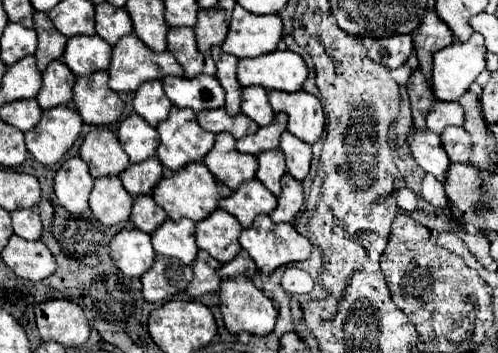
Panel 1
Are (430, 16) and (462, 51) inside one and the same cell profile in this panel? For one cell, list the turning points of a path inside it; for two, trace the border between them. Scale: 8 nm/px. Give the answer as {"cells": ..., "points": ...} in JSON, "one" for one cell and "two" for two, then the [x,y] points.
{"cells":"two","points":[[429,81],[431,81],[433,53],[446,48],[455,40]]}

